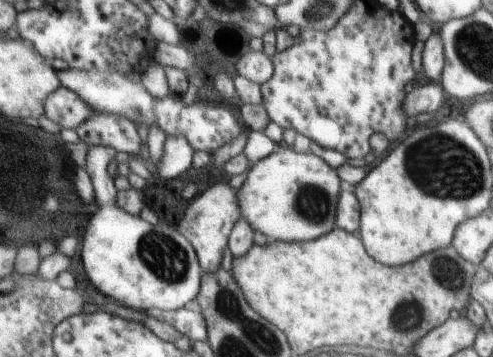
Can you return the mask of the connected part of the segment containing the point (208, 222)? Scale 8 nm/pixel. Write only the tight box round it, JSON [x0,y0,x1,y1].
[174,183,242,272]

